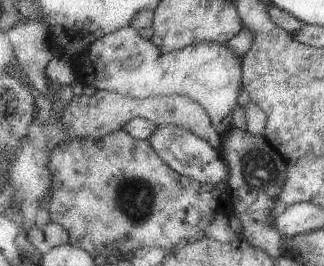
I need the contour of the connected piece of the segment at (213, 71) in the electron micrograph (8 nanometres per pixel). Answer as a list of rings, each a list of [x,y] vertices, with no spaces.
[[[127,26],[93,42],[87,51],[78,56],[78,61],[78,80],[96,90],[143,99],[170,95],[189,97],[207,109],[213,127],[221,135],[233,127],[232,113],[238,106],[239,90],[244,89],[244,57],[237,55],[228,44],[201,42],[165,53],[153,39],[143,39],[138,29]]]

